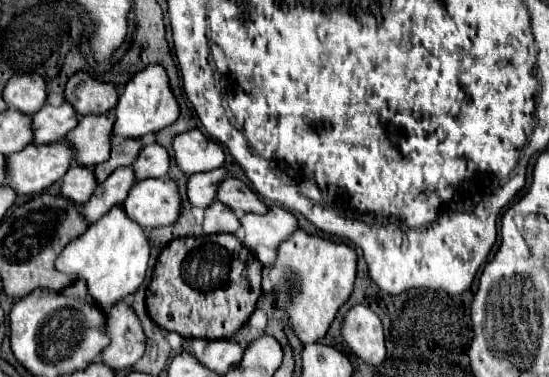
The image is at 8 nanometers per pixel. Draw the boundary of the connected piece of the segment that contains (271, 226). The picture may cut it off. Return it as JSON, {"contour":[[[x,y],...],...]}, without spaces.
{"contour":[[[273,204],[267,214],[243,214],[241,226],[245,228],[245,246],[255,248],[259,244],[277,248],[285,238],[289,238],[295,230],[299,230],[299,222],[295,214]]]}

